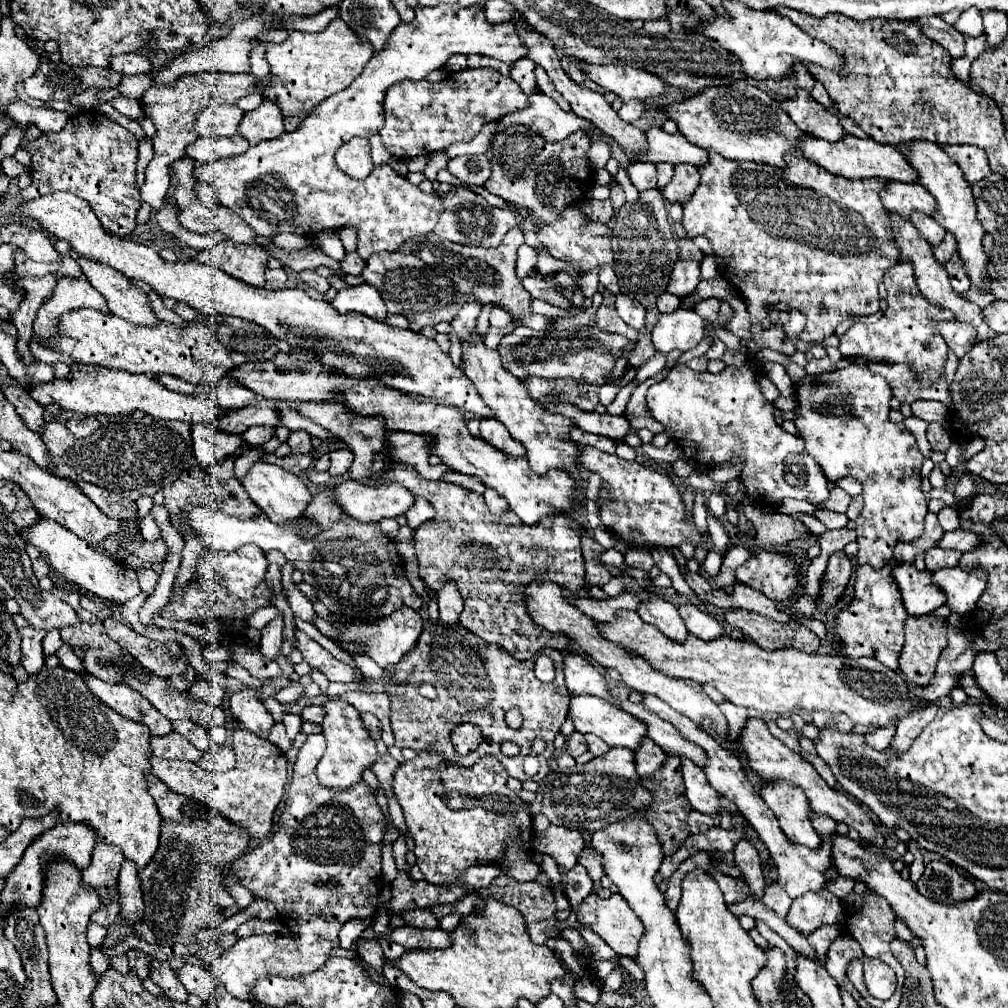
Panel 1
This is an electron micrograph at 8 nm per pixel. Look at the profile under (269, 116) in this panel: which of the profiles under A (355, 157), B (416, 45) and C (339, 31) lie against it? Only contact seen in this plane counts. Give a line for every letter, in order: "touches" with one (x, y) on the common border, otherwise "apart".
A: apart
B: touches (267, 140)
C: touches (280, 111)

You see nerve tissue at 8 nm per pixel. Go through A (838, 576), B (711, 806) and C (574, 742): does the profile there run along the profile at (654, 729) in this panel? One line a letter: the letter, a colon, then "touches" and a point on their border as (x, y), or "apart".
A: apart
B: touches (692, 761)
C: apart

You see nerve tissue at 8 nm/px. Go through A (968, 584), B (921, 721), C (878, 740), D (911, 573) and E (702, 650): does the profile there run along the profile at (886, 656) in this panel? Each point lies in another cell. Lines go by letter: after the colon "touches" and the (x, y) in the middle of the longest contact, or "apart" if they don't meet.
A: apart
B: apart
C: apart
D: touches (899, 590)
E: touches (868, 657)

